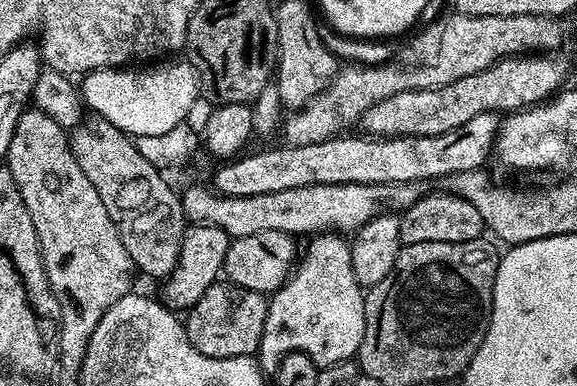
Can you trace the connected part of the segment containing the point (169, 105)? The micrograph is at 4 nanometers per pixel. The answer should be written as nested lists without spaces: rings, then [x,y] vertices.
[[[170,57],[143,65],[103,67],[87,72],[82,81],[83,102],[87,102],[97,116],[138,139],[162,135],[185,122],[191,106],[198,99],[197,71],[184,57]]]

